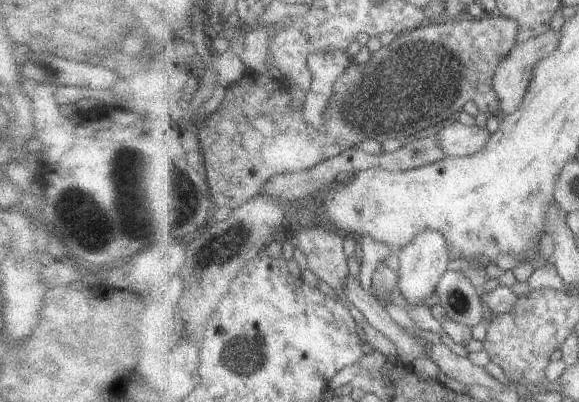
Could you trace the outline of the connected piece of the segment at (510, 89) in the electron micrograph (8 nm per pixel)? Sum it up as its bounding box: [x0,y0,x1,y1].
[495,27,563,115]

